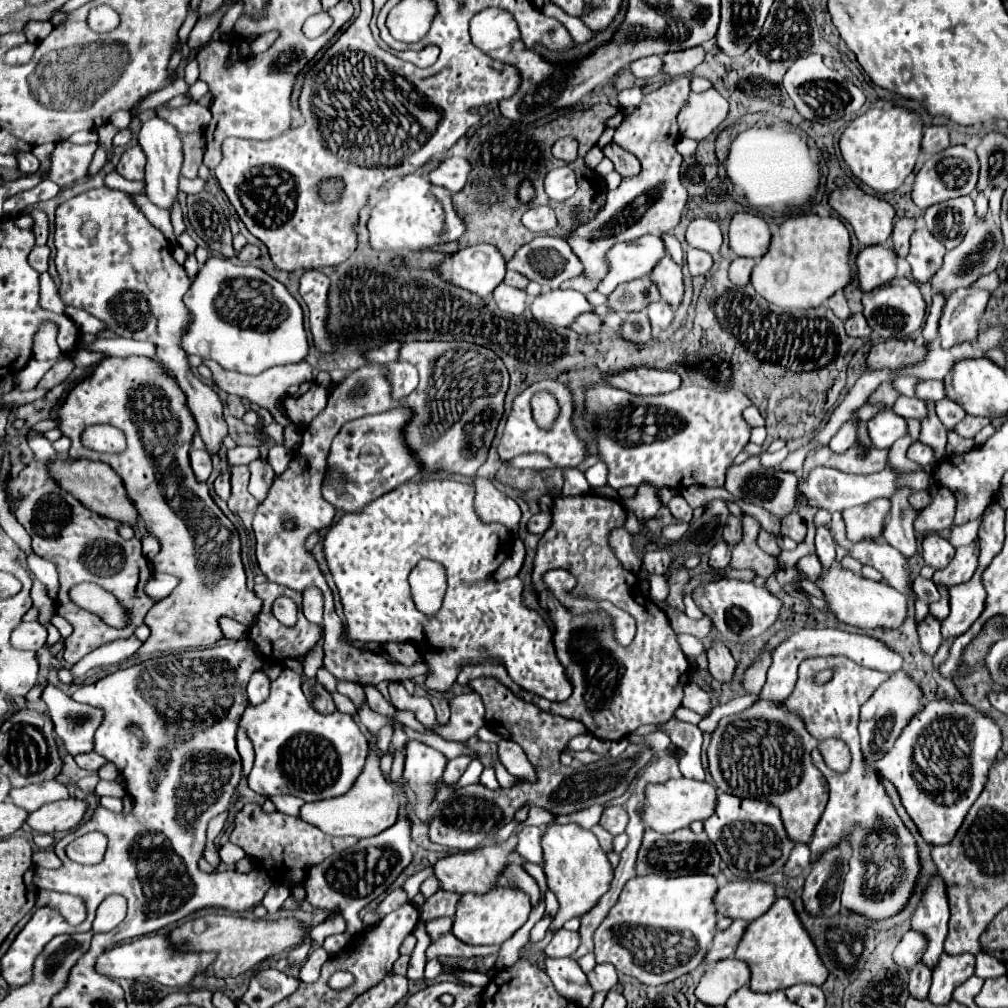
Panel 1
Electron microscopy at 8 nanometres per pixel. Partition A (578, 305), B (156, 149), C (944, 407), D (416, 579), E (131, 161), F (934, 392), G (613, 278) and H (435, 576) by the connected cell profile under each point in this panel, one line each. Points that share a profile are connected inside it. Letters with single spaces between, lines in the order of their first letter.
A
B
C
D H
E
F
G

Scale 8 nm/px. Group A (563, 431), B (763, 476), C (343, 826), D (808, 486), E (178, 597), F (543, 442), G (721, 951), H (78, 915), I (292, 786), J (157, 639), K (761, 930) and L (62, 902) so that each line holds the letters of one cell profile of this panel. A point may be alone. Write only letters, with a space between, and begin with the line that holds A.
A F
B
C
D
E J
G
H L
I
K

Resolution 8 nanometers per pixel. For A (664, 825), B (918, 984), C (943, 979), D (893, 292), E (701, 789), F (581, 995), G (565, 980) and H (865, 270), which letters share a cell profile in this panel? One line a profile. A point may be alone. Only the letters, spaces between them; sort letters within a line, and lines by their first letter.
A E
B
C
D
F G
H

